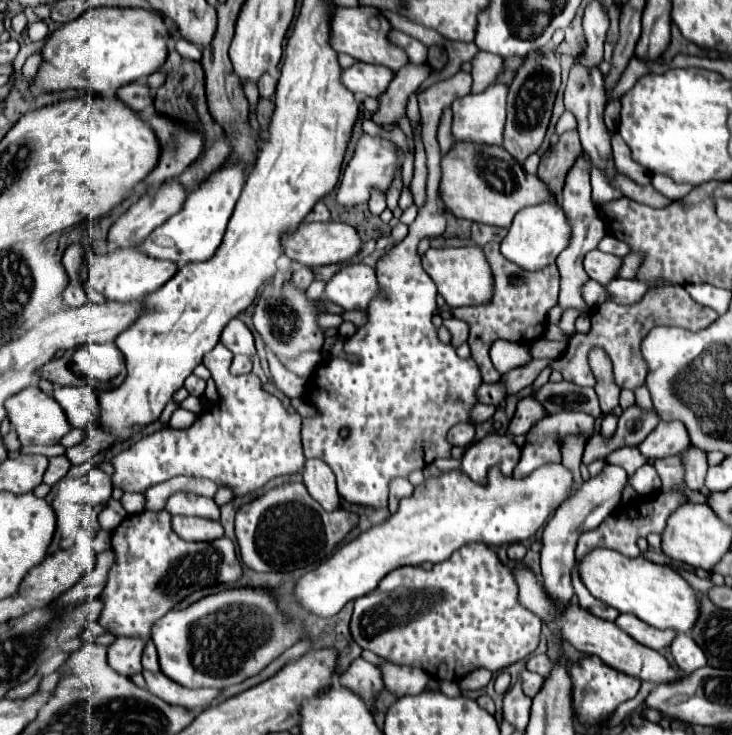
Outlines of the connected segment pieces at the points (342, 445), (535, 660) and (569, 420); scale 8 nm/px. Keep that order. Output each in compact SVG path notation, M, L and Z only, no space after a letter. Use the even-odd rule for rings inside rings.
M457 72L453 78L445 82L437 82L419 94L419 110L421 110L421 140L427 152L427 200L419 208L415 222L409 226L409 234L403 242L393 246L387 254L383 254L377 262L377 278L383 292L387 292L387 300L373 300L369 306L369 322L357 330L355 336L345 340L345 352L355 354L357 362L347 362L341 358L333 358L327 368L317 366L309 382L309 400L317 408L319 416L303 420L303 450L307 458L319 458L327 462L337 476L339 494L351 502L361 506L385 508L389 494L389 480L403 476L407 478L413 470L423 470L437 458L449 458L451 444L447 442L447 432L451 426L459 422L469 422L469 412L477 404L475 390L481 384L481 374L473 358L461 360L451 348L451 344L443 344L437 338L437 328L431 322L437 288L431 276L423 270L421 258L417 254L417 244L421 238L439 236L445 230L445 218L439 212L437 188L441 180L441 150L437 144L437 126L445 108L453 104L455 98L469 94L471 76L465 72ZM347 428L349 436L339 438L339 430Z
M535 654L527 662L527 670L543 674L543 678L547 678L547 672L551 672L551 668L553 668L553 660L549 660L545 654Z
M559 412L549 414L527 434L527 442L521 452L521 462L517 464L513 476L529 476L543 464L561 462L559 438L567 434L593 434L595 418L585 412Z

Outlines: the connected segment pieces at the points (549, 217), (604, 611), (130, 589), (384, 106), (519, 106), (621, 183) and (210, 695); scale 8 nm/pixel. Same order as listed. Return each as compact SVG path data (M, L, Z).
M543 202L527 206L515 216L507 236L501 242L501 252L507 260L519 264L525 270L541 270L555 262L555 258L567 248L571 228L567 228L567 214L559 208L559 202Z
M579 578L573 580L573 586L575 586L575 594L579 596L579 604L581 604L585 610L589 610L591 614L595 614L595 616L599 616L599 618L605 618L605 620L611 620L611 622L619 616L619 612L617 612L615 608L611 608L611 606L603 604L601 600L593 598Z
M163 508L159 512L139 512L127 516L115 530L113 530L113 550L117 556L115 566L111 568L107 586L103 590L105 608L101 614L99 624L113 632L115 636L139 636L149 638L151 626L155 620L165 616L169 610L177 606L185 596L193 592L193 588L203 588L215 582L231 582L235 584L241 578L241 566L235 556L235 544L229 538L219 538L205 544L193 544L181 540L171 528L171 514Z
M405 64L393 78L387 92L379 98L380 108L372 115L378 126L397 124L408 138L409 148L415 154L414 135L406 114L408 97L419 88L419 84L431 74L431 66L425 64Z
M547 52L545 56L529 54L525 64L517 72L517 78L511 82L507 98L507 124L505 124L503 148L517 162L525 162L525 158L537 152L539 146L543 144L559 84L561 84L561 68L553 52Z
M617 172L613 178L611 178L611 184L615 184L623 196L629 196L631 200L639 202L639 204L647 204L647 206L653 206L653 208L665 208L669 206L671 200L667 200L665 196L661 196L653 186L639 186L635 182L631 182L629 178L625 178L621 172Z
M143 670L143 676L147 680L147 690L153 692L157 698L165 700L167 704L177 704L183 708L207 708L211 706L217 698L219 698L219 690L215 688L199 688L199 690L191 690L185 688L173 680L169 680L163 672L149 672Z

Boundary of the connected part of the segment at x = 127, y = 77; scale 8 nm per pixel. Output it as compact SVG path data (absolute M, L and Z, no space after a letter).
M91 8L51 34L43 48L43 64L31 90L39 94L77 88L111 94L123 84L157 72L167 60L169 36L167 20L145 8Z

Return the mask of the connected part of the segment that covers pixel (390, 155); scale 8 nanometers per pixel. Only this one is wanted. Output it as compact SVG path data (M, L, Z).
M361 136L355 156L349 162L349 166L345 168L341 182L339 182L339 190L337 190L337 202L341 206L355 206L361 202L369 200L369 188L379 186L383 192L387 192L393 174L395 174L395 166L397 166L397 156L395 156L395 146L385 140L385 138L373 138L373 136Z

